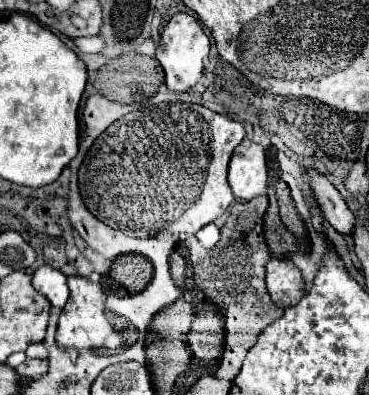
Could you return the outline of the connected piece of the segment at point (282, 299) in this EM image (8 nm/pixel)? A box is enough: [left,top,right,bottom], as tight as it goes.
[266,257,304,309]

